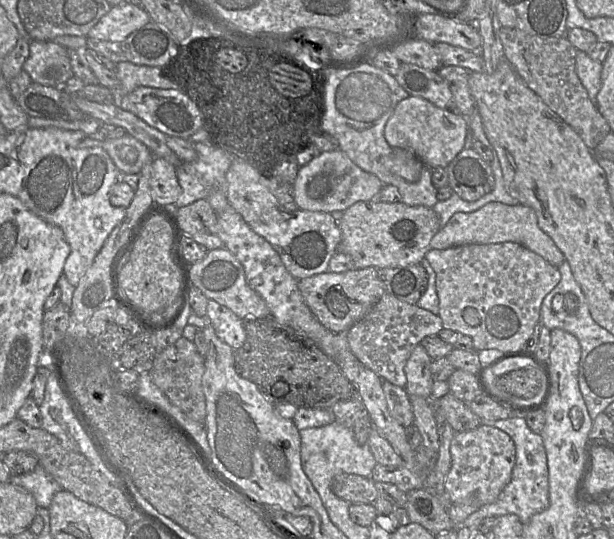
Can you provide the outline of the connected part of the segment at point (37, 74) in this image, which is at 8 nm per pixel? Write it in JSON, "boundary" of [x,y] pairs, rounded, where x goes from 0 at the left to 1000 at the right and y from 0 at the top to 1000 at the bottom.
{"boundary":[[[50,74],[37,130],[52,152],[81,161],[101,161],[121,141],[109,91],[88,76]]]}

